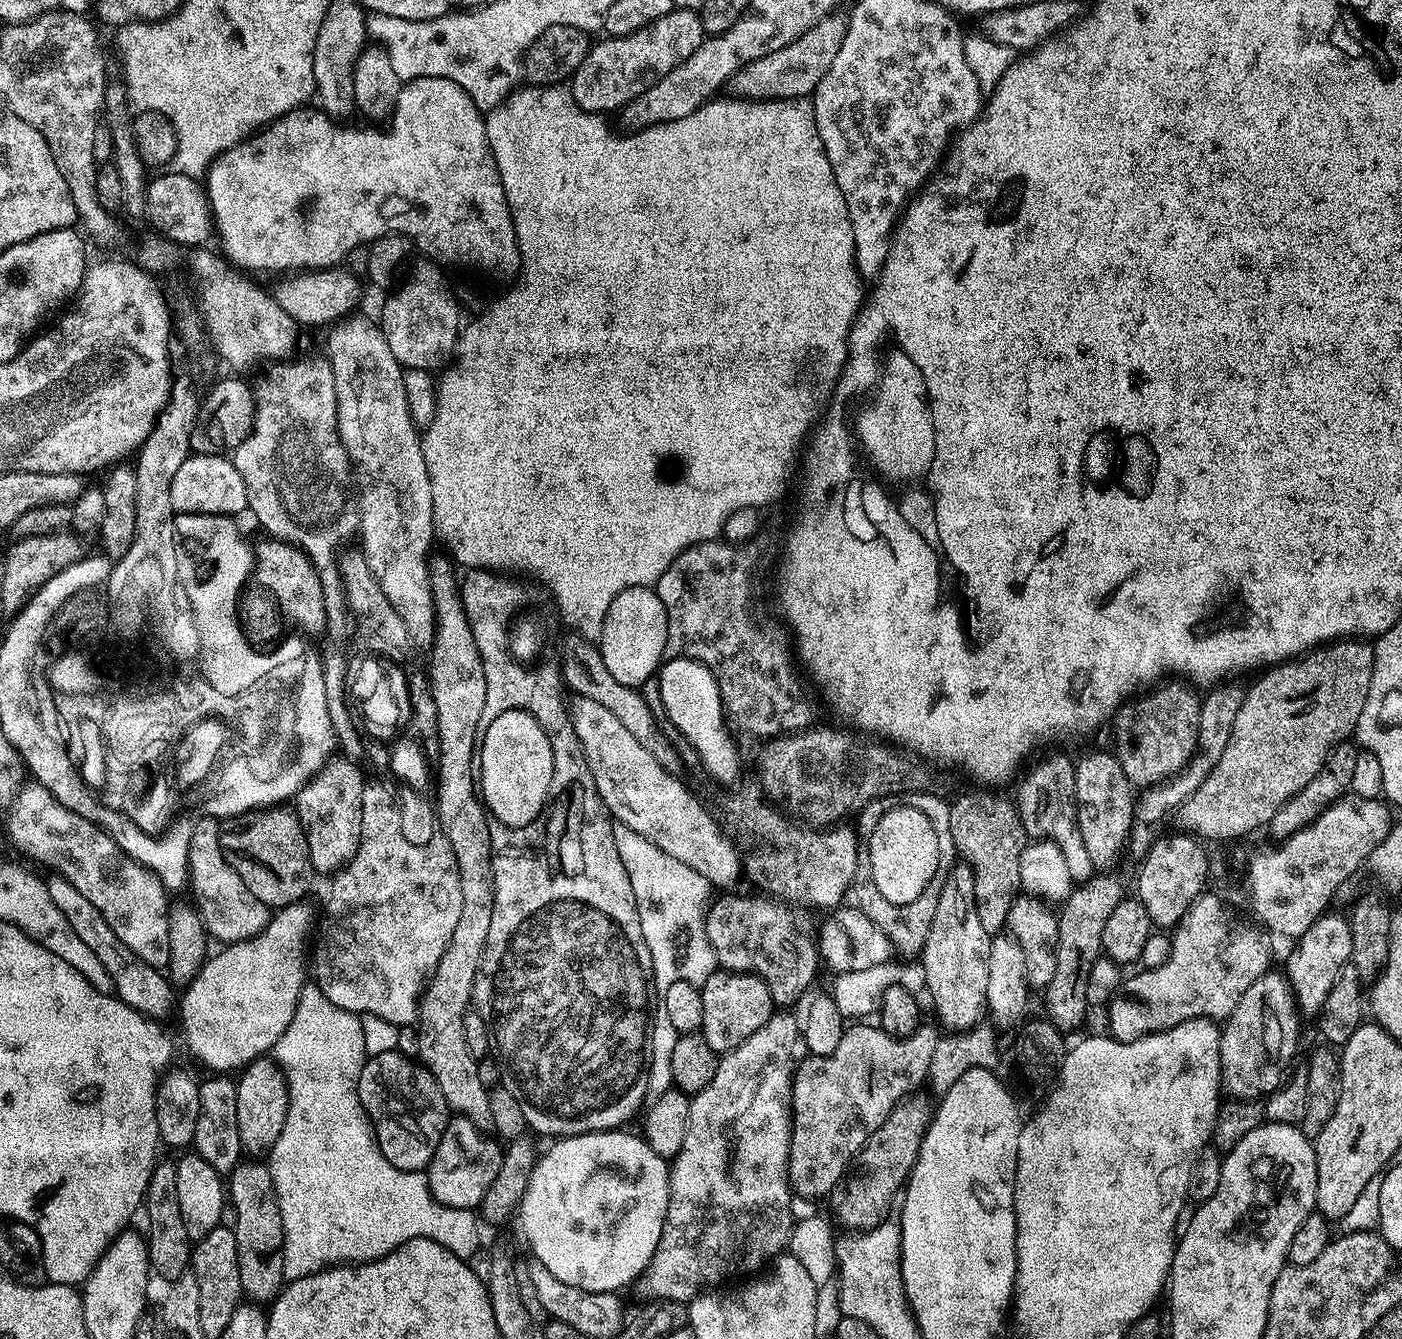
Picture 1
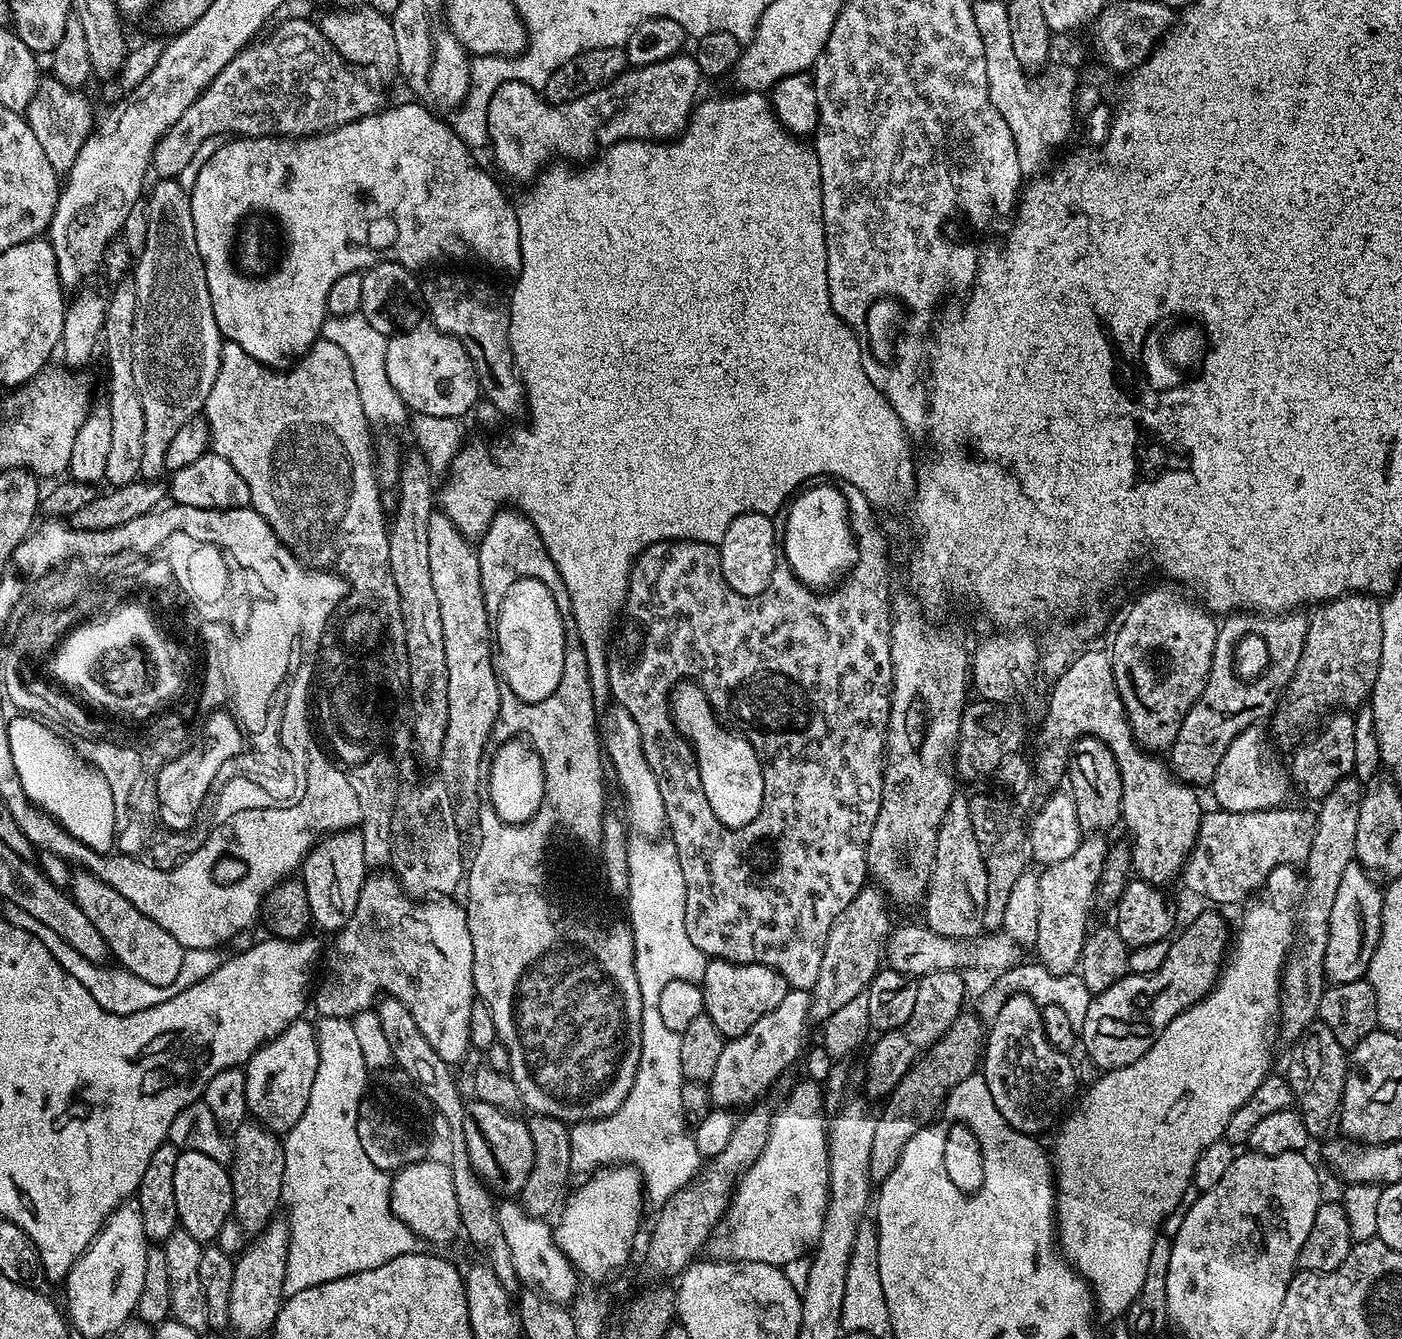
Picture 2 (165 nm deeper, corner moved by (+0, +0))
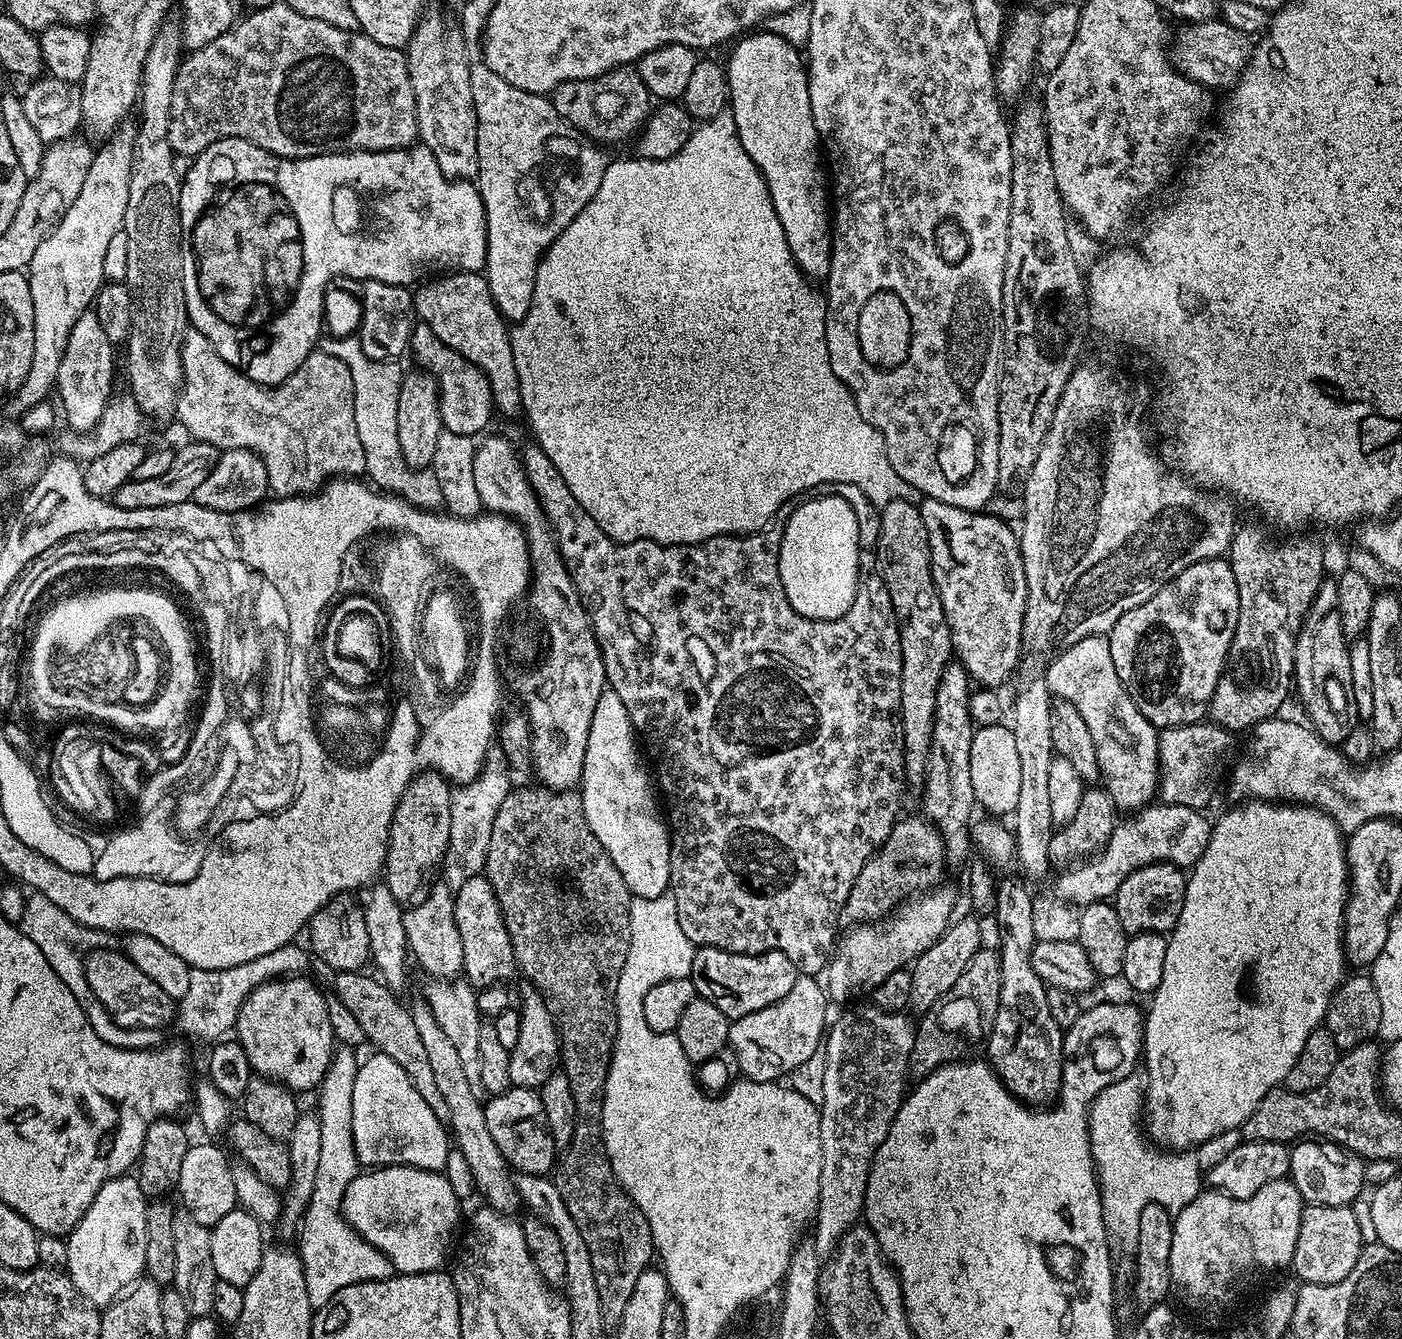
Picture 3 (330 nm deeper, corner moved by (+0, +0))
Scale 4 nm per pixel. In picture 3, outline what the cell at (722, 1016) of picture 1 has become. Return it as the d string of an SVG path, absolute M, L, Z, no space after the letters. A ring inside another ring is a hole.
M697 947L690 979L699 999L718 1006L718 1010L722 1010L729 1021L734 1021L746 1014L754 1014L754 1010L774 1006L778 998L786 998L786 993L794 987L797 975L794 962L790 962L790 958L781 952L747 956L717 948Z

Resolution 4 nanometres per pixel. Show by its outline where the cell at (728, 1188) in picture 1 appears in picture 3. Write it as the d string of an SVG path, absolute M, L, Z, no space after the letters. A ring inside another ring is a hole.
M800 974L794 987L786 993L786 998L778 998L774 1006L765 1006L762 1010L754 1010L754 1014L746 1014L731 1021L728 1026L728 1044L730 1052L732 1048L736 1055L735 1067L738 1072L740 1067L739 1075L758 1082L776 1082L802 1066L810 1054L821 1051L826 1025L830 1020L828 1006L830 1000L825 985L815 976Z

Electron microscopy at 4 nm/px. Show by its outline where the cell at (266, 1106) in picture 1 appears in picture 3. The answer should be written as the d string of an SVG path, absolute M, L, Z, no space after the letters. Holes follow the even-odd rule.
M289 975L258 985L242 1002L234 1027L253 1073L285 1084L300 1094L307 1088L319 1089L334 1051L327 995L304 979L308 978Z

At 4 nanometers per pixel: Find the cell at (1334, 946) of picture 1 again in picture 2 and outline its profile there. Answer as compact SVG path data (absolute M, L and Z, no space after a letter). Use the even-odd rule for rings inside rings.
M1355 862L1342 870L1342 883L1330 910L1330 934L1324 959L1324 974L1331 983L1354 982L1367 977L1370 958L1374 958L1382 934L1383 905L1384 888L1371 872Z

